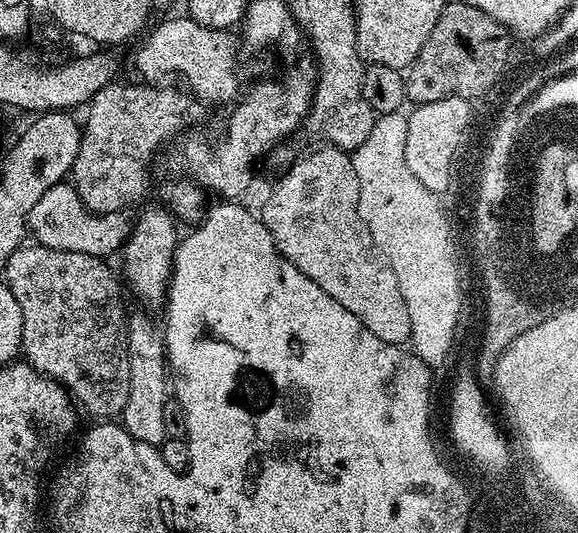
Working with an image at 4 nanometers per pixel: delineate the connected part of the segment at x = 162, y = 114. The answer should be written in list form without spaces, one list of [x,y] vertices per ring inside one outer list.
[[[121,79],[114,80],[112,85],[103,87],[103,91],[93,96],[87,106],[89,114],[85,121],[83,117],[79,155],[75,155],[71,184],[79,199],[83,199],[93,213],[116,213],[129,207],[132,201],[139,200],[149,185],[149,164],[161,141],[171,140],[176,133],[184,134],[184,129],[201,117],[202,102],[188,92],[173,89],[177,87],[158,87],[153,83],[137,84],[141,85],[124,85]]]

